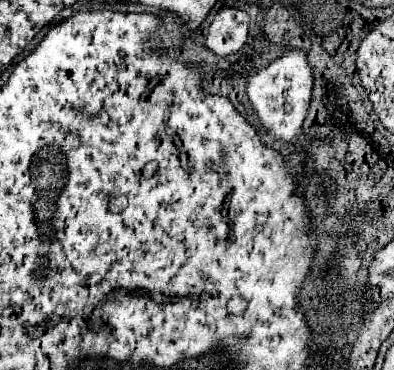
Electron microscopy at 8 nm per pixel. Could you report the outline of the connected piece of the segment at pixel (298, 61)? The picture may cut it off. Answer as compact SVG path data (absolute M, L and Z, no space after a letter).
M289 49L281 59L275 59L271 65L259 69L247 79L247 97L251 99L255 111L259 113L261 127L275 139L291 141L303 125L303 119L309 109L313 89L313 71L303 51Z

